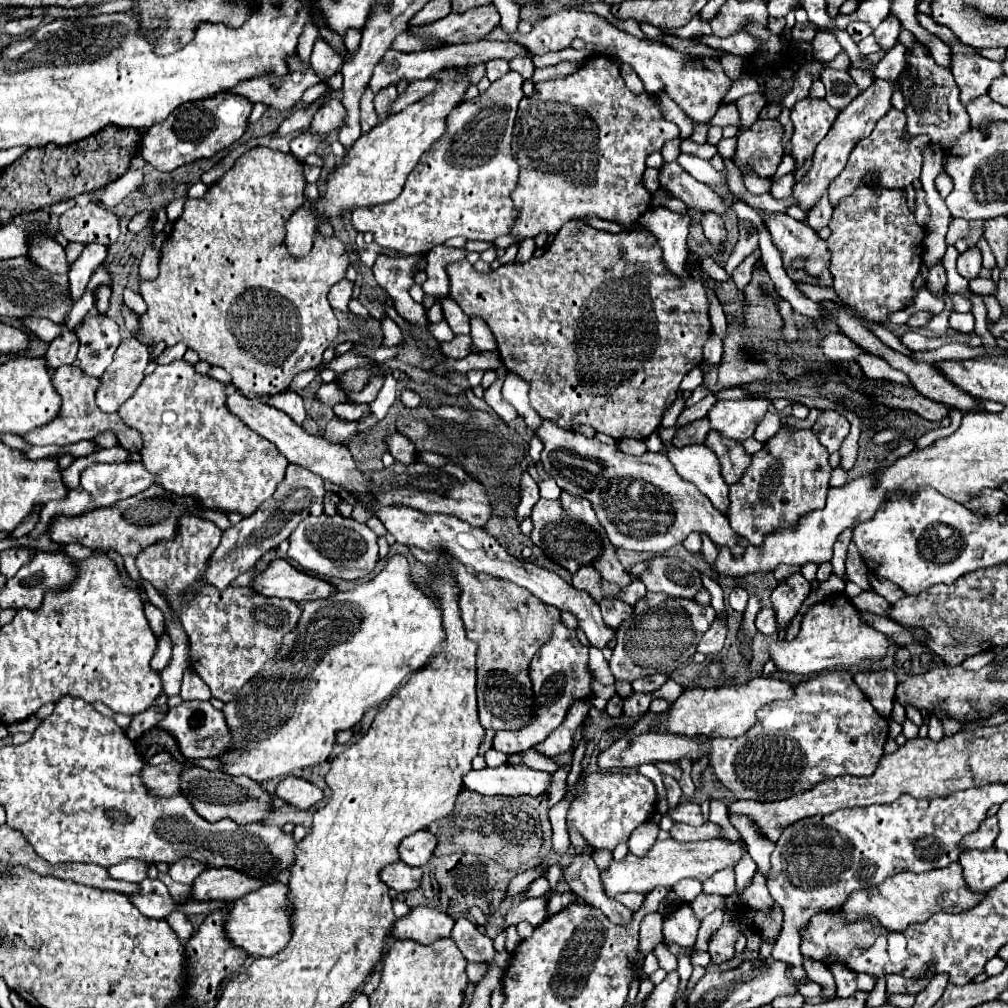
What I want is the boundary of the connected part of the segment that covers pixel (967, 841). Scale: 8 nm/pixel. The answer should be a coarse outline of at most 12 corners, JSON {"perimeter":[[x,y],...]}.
{"perimeter":[[987,817],[961,841],[961,851],[989,849],[997,839],[997,817]]}

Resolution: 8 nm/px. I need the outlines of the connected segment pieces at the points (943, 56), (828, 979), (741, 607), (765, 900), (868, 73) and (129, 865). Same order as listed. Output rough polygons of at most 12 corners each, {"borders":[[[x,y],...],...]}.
{"borders":[[[939,37],[929,43],[933,59],[951,69],[951,51]],[[803,957],[809,979],[825,985],[825,997],[835,997],[835,981],[825,965]],[[735,587],[729,595],[729,605],[743,613],[747,599],[747,589]],[[761,873],[743,893],[743,903],[755,911],[769,913],[773,899]],[[849,69],[849,75],[863,91],[873,83],[871,69]],[[141,859],[121,861],[109,867],[115,879],[141,883],[149,863]]]}

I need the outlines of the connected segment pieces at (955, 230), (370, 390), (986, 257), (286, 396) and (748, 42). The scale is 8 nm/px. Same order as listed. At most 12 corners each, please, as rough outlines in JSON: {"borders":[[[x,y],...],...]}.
{"borders":[[[953,219],[947,231],[947,243],[955,245],[969,231],[967,219]],[[371,377],[361,391],[339,389],[349,403],[371,403],[381,387],[383,377]],[[983,236],[977,246],[982,252],[982,266],[991,271],[997,263]],[[295,391],[263,395],[265,403],[285,411],[295,423],[305,421],[301,395]],[[747,33],[727,39],[715,35],[699,37],[713,49],[747,57],[757,49],[757,41]]]}

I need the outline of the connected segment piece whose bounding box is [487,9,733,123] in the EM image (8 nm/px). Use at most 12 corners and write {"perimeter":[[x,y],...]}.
{"perimeter":[[551,13],[529,35],[497,29],[535,55],[573,39],[613,49],[647,93],[709,123],[733,85],[717,57],[637,39],[597,13]]}

